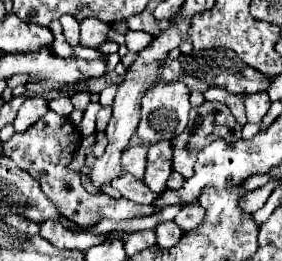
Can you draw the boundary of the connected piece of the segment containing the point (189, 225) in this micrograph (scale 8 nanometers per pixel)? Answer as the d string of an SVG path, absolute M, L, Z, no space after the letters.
M185 204L179 214L175 216L175 224L187 232L187 230L193 230L199 226L199 222L203 222L203 216L205 216L205 210L199 206L199 204Z

